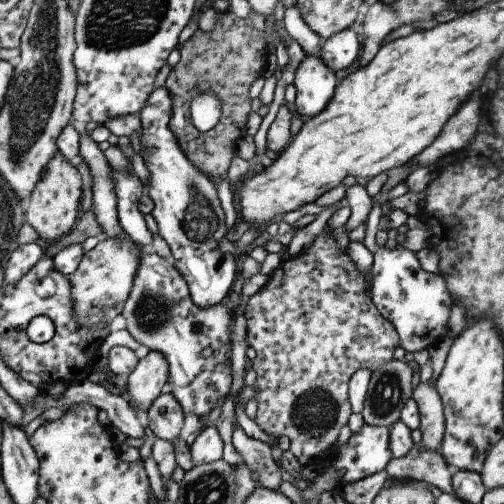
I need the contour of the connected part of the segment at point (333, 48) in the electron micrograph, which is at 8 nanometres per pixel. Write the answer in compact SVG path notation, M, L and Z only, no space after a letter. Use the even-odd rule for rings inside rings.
M348 28L326 41L324 47L320 49L320 58L335 73L346 71L346 68L350 68L356 62L360 54L360 42L362 41L359 36L352 28Z

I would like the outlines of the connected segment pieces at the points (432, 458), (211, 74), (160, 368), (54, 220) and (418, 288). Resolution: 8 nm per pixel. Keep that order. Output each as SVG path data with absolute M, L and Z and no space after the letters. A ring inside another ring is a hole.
M422 442L414 444L404 456L393 456L386 470L390 479L424 481L443 493L458 497L453 487L455 470L447 464L440 452L424 448Z
M250 11L246 18L237 17L232 12L222 14L218 12L218 26L240 26L234 30L234 34L220 34L220 38L212 36L190 37L181 48L181 59L171 68L171 71L163 85L169 90L172 99L172 116L169 120L170 130L176 135L178 144L183 153L201 170L204 171L217 185L223 178L227 178L227 172L231 165L231 160L236 152L236 141L246 134L247 118L252 107L252 98L248 93L252 83L263 76L267 66L267 58L270 54L268 40L264 32L265 16L259 12ZM214 92L221 100L221 119L219 123L209 131L199 131L191 122L191 102L200 94Z
M149 351L128 375L126 398L135 410L146 412L169 380L169 362L158 351Z
M58 150L45 166L41 179L30 193L28 209L25 210L27 223L35 228L42 245L52 244L72 230L78 218L78 210L80 210L78 206L82 199L87 197L82 188L80 172L76 169L76 165Z
M401 244L395 250L379 247L373 261L369 294L378 312L394 325L399 345L415 353L444 339L450 332L448 318L453 302L446 281L437 273L424 271L416 254L405 250Z

